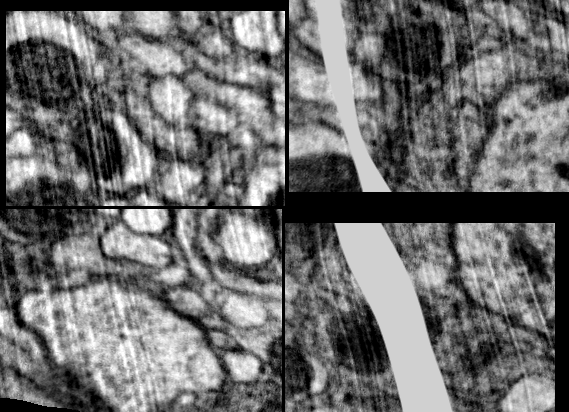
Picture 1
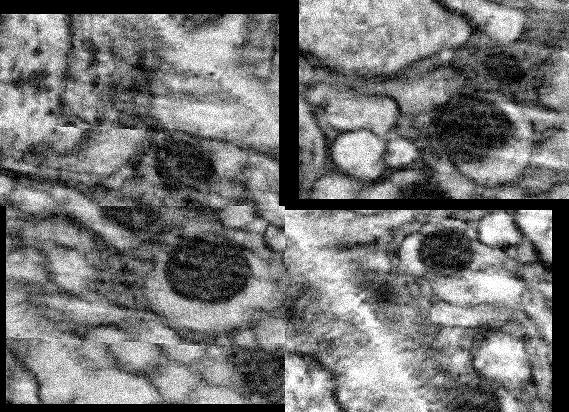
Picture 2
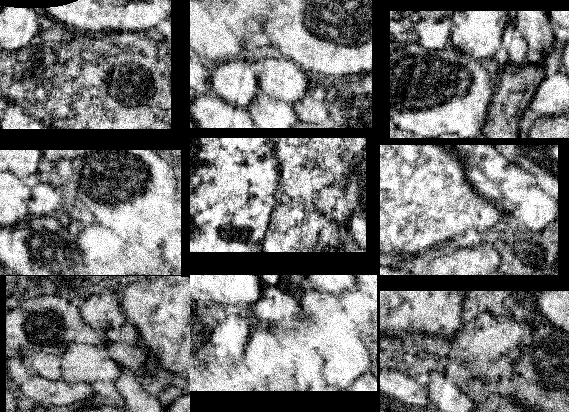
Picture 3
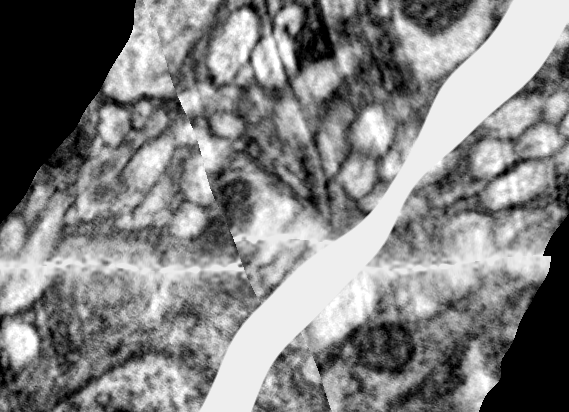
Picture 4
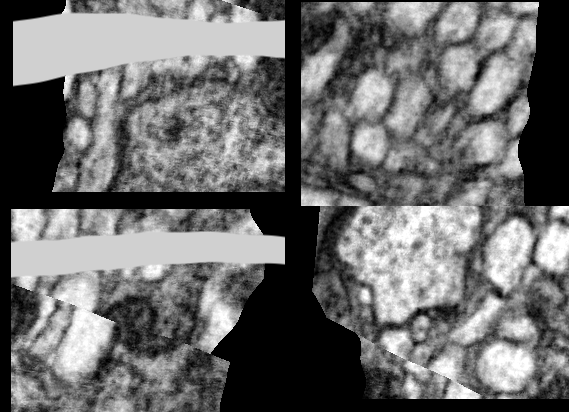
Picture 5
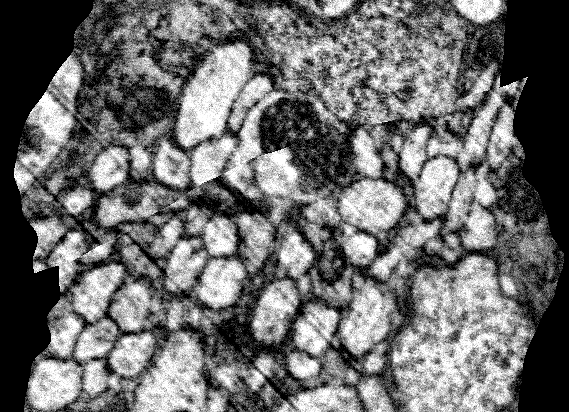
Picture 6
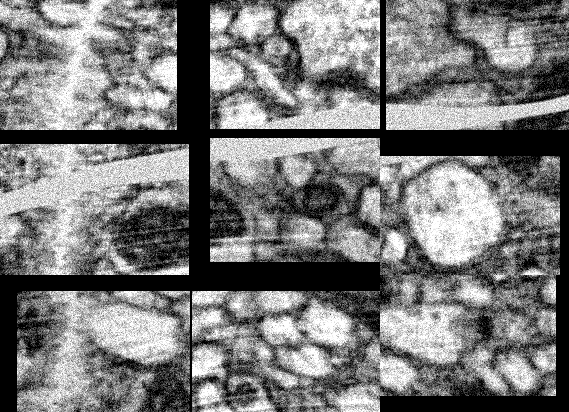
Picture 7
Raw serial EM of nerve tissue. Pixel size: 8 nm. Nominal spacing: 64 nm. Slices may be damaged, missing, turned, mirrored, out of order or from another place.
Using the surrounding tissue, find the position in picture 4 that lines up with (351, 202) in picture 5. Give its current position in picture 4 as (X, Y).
(307, 221)

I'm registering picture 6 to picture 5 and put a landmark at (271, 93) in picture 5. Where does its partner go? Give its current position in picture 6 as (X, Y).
(309, 124)

